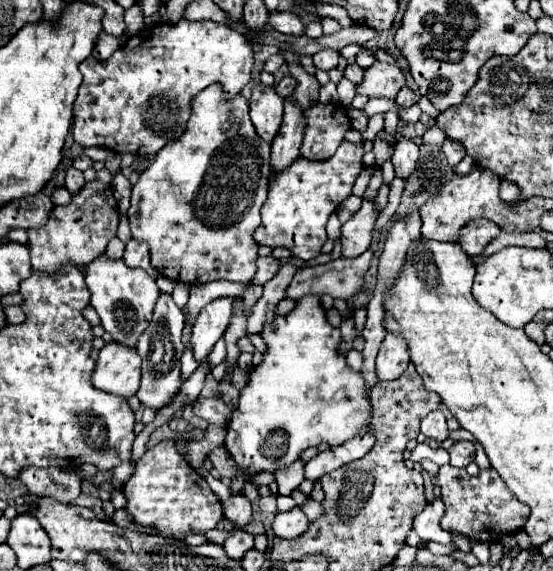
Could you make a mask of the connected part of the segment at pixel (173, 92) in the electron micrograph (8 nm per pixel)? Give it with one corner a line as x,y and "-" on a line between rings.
181,17
177,23
161,23
141,29
137,35
129,37
127,43
117,49
109,59
101,61
89,57
79,65
83,73
83,83
79,87
77,99
73,103
73,139
81,147
105,147
115,153
147,155
157,153
165,143
177,139
189,119
189,101
197,91
221,83
227,91
225,97
237,95
251,79
253,49
245,35
233,31
231,27
215,21
189,21

